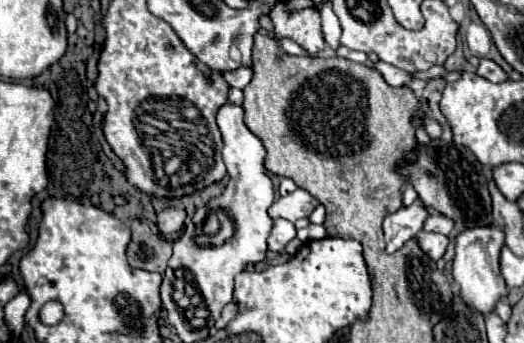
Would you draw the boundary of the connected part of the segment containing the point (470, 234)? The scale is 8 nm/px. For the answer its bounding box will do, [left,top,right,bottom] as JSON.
[454,226,508,314]

